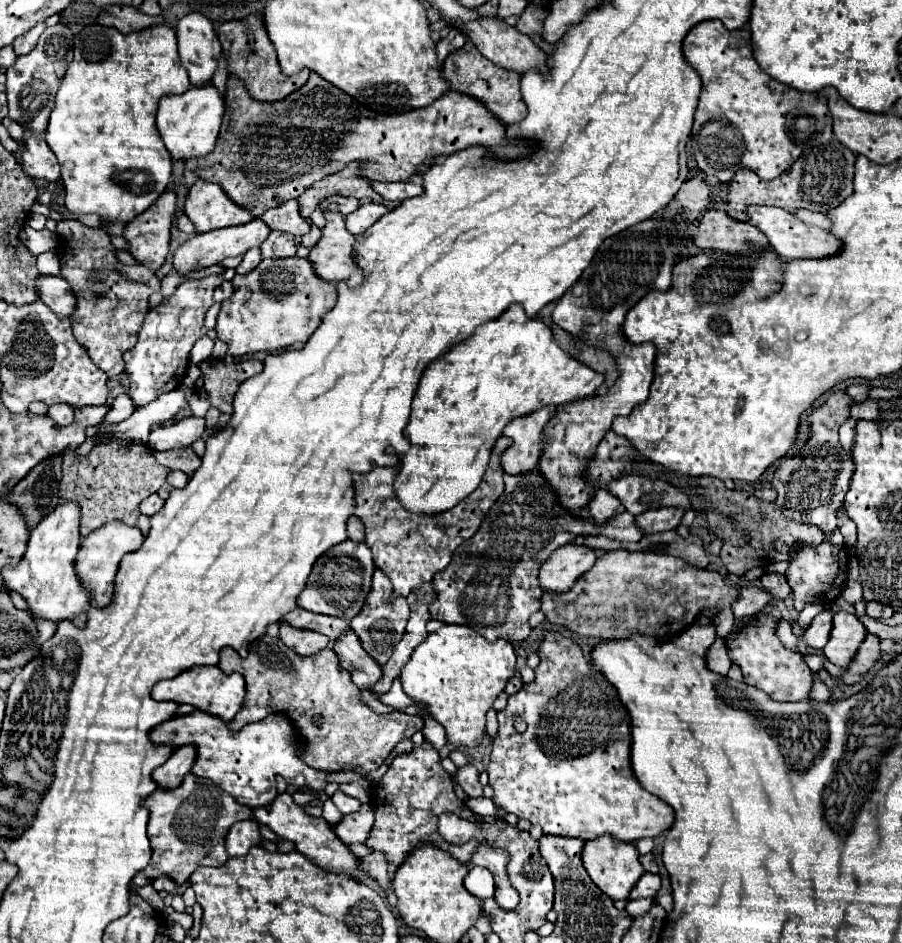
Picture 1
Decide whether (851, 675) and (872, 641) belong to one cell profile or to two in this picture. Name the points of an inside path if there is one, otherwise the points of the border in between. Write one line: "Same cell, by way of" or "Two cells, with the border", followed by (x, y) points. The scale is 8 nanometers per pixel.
Same cell, by way of (864, 658)

